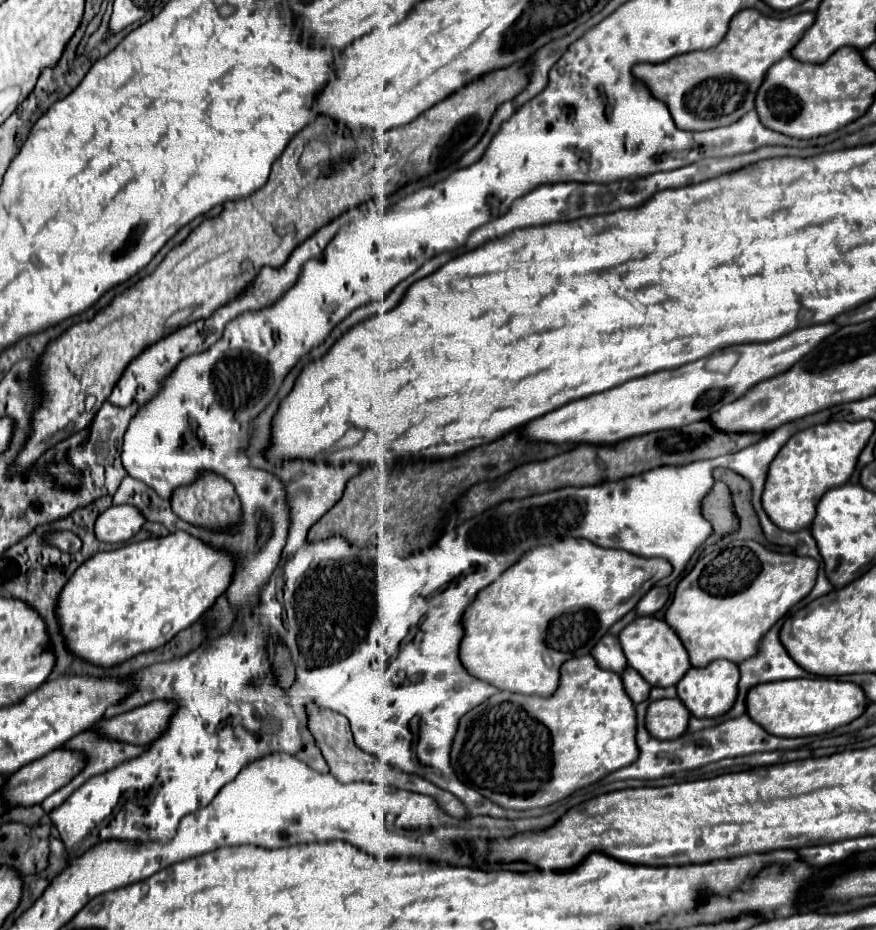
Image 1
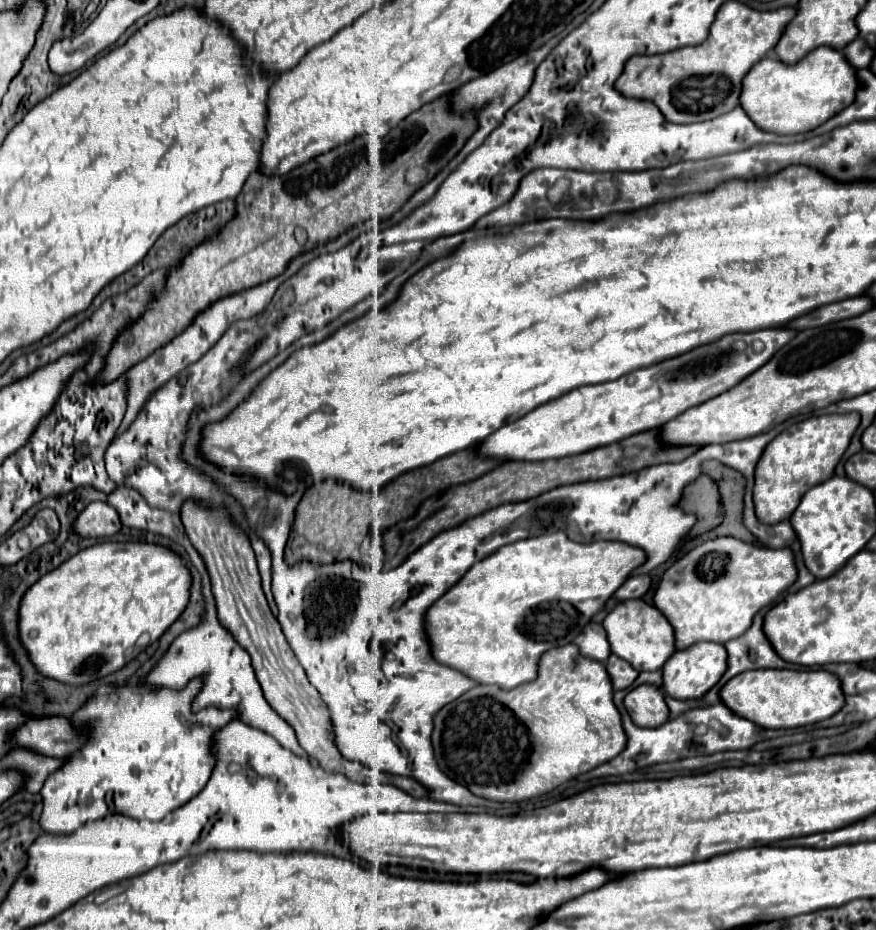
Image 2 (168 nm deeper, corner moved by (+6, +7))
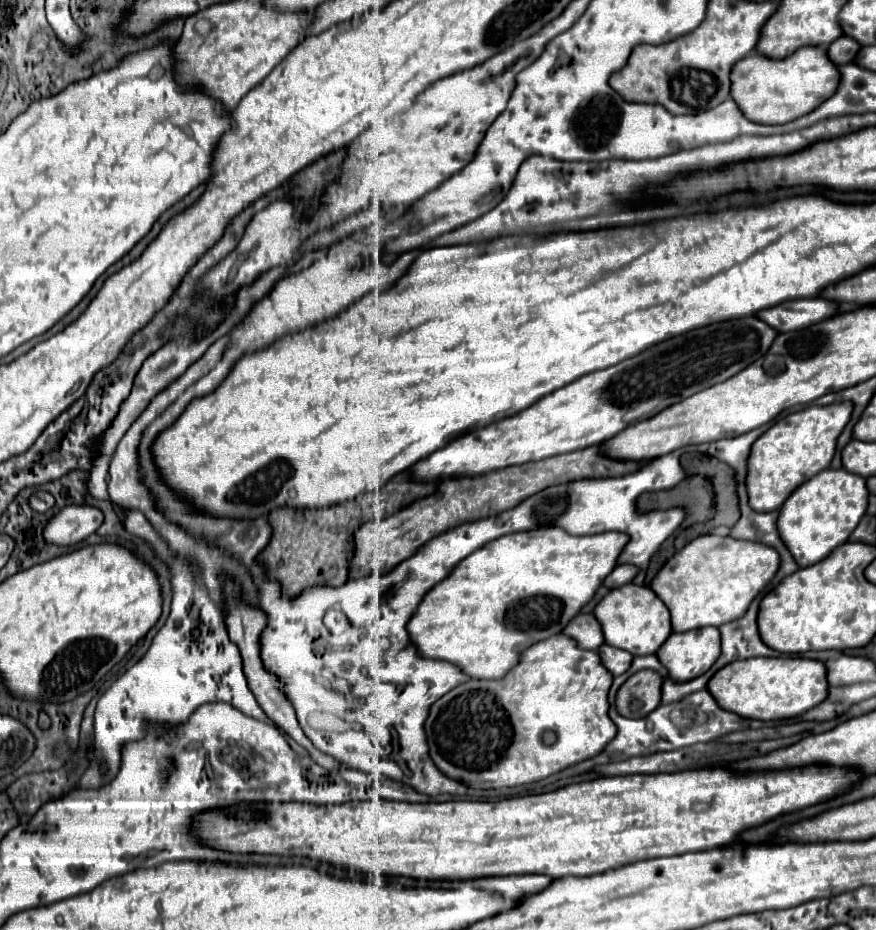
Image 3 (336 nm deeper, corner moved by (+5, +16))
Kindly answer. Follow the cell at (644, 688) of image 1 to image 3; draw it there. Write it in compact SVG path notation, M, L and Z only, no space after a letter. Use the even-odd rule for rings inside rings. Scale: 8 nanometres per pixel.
M602 644L598 648L598 654L602 658L602 664L614 674L614 676L620 676L624 674L630 664L632 664L632 654L626 652L626 650L620 650L620 648L614 648L614 646L608 646L608 644Z

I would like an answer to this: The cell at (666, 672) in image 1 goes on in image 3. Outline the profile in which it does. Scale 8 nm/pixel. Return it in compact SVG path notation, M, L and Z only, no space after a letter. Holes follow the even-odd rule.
M624 584L620 588L610 590L600 604L594 608L594 616L602 624L606 644L622 648L632 656L648 656L656 654L658 648L668 640L672 634L670 628L670 612L662 604L662 600L646 586L638 584Z

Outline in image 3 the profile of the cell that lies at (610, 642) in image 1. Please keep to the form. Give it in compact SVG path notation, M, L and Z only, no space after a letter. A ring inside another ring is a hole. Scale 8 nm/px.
M578 614L566 628L564 634L576 640L576 644L584 650L596 650L604 642L602 626L594 618L594 614Z

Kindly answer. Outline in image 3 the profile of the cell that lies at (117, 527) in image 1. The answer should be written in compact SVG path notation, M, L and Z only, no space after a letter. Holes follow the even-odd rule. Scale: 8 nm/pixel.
M70 504L48 522L48 526L44 528L44 536L52 544L72 546L94 534L102 522L104 514L100 508L88 504Z

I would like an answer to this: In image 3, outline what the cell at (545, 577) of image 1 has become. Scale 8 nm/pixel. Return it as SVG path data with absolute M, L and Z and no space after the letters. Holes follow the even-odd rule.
M558 526L536 528L500 536L484 548L462 560L446 580L436 584L420 602L410 618L408 630L420 656L440 658L460 664L470 678L498 680L508 674L530 644L560 634L568 622L590 602L604 578L614 570L616 560L630 536L620 532L604 532L592 536L570 536Z

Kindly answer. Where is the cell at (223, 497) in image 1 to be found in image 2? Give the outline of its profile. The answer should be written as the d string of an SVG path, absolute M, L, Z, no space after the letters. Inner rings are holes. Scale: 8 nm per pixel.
M187 501L183 505L183 511L181 511L181 521L187 529L189 541L193 543L197 553L203 557L205 567L209 571L211 591L213 591L213 597L217 603L219 621L233 635L233 639L239 641L239 645L251 655L251 665L253 665L255 677L263 689L267 703L279 713L281 719L285 719L293 727L295 737L297 737L299 745L307 751L307 755L317 759L317 763L325 771L343 773L351 781L367 783L367 777L373 779L373 775L377 775L377 781L381 781L381 783L397 785L399 789L405 789L405 793L409 793L413 797L427 797L425 795L427 791L417 781L413 781L409 777L375 773L375 771L371 773L371 769L367 769L365 765L345 761L341 757L339 749L335 747L335 743L331 739L327 707L321 701L317 689L313 685L309 685L309 681L303 673L303 667L299 665L293 651L289 649L285 635L279 627L279 621L273 617L273 613L267 605L267 599L263 595L261 577L257 571L257 563L255 563L253 549L249 545L249 539L243 531L239 531L229 521L227 511L223 511L223 509L221 511L207 511L207 509L199 507L197 503Z

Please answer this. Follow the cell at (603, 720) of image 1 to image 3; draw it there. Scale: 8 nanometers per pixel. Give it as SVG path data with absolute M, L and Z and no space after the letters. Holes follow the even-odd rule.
M566 634L550 636L526 648L526 654L508 676L500 680L468 680L432 704L424 724L430 758L446 776L470 788L512 788L544 780L600 754L614 740L616 726L608 716L610 684L612 674L606 672L594 650L578 648ZM546 730L556 734L552 746L540 744L540 734Z

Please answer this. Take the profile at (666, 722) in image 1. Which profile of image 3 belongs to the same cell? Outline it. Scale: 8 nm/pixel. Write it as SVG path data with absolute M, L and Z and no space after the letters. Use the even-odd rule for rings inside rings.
M642 670L630 676L618 690L616 706L626 718L648 716L648 712L660 706L662 698L662 676L654 670Z

